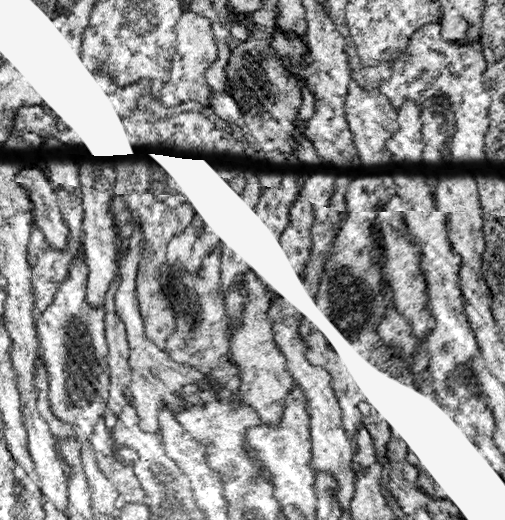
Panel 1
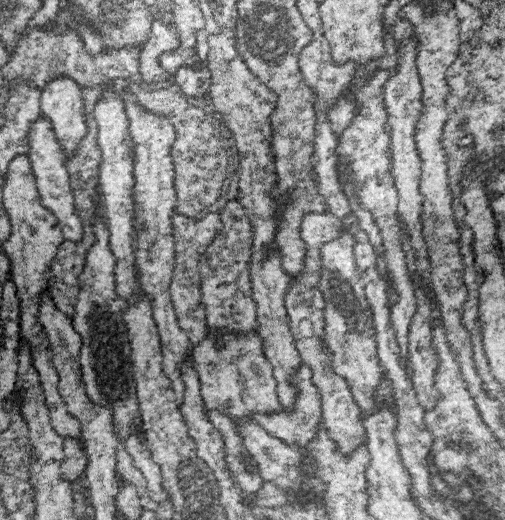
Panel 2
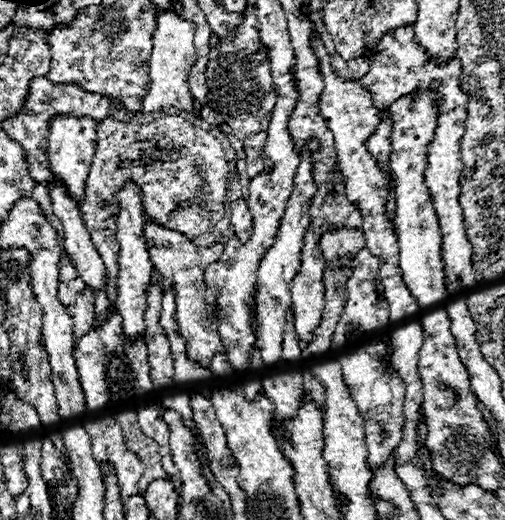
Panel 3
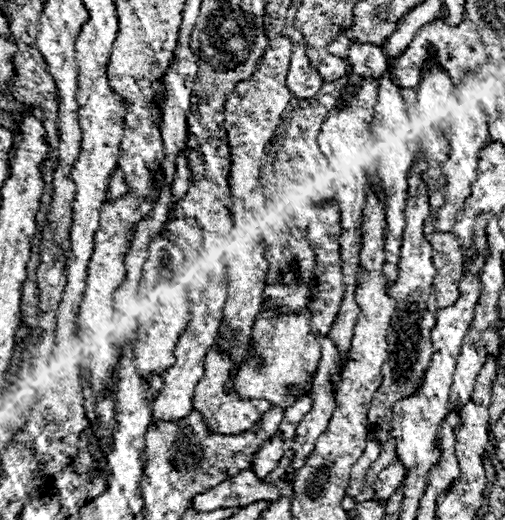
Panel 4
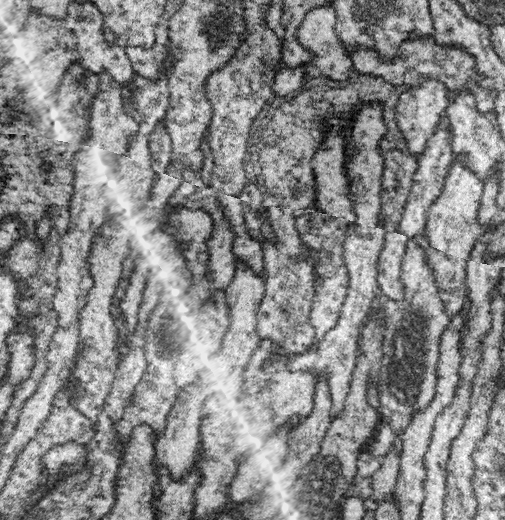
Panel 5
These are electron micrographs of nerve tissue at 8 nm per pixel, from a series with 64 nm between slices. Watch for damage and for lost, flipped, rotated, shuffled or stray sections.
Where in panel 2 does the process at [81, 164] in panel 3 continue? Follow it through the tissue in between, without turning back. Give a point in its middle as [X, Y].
[60, 103]

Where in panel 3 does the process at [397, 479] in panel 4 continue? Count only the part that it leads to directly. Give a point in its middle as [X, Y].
[136, 514]

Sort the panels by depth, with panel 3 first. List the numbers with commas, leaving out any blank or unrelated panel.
3, 1, 5, 2, 4

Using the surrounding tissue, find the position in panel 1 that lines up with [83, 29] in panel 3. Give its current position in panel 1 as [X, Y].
[111, 24]

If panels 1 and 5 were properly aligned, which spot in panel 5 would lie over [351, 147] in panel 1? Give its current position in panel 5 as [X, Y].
[164, 128]

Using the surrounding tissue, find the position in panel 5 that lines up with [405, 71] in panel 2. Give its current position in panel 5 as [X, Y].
[79, 62]

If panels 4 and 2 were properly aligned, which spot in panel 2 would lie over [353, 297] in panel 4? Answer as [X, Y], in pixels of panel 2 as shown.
[159, 303]

